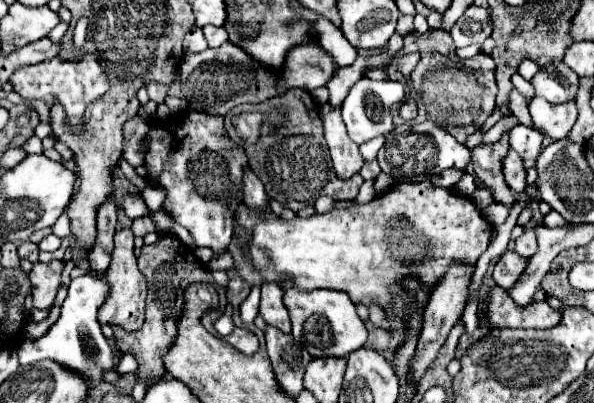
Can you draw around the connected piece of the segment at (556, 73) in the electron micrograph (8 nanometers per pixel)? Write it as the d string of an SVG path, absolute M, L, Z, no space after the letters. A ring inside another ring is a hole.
M553 61L532 77L532 85L538 97L548 99L550 103L566 103L576 97L578 75L563 61Z

